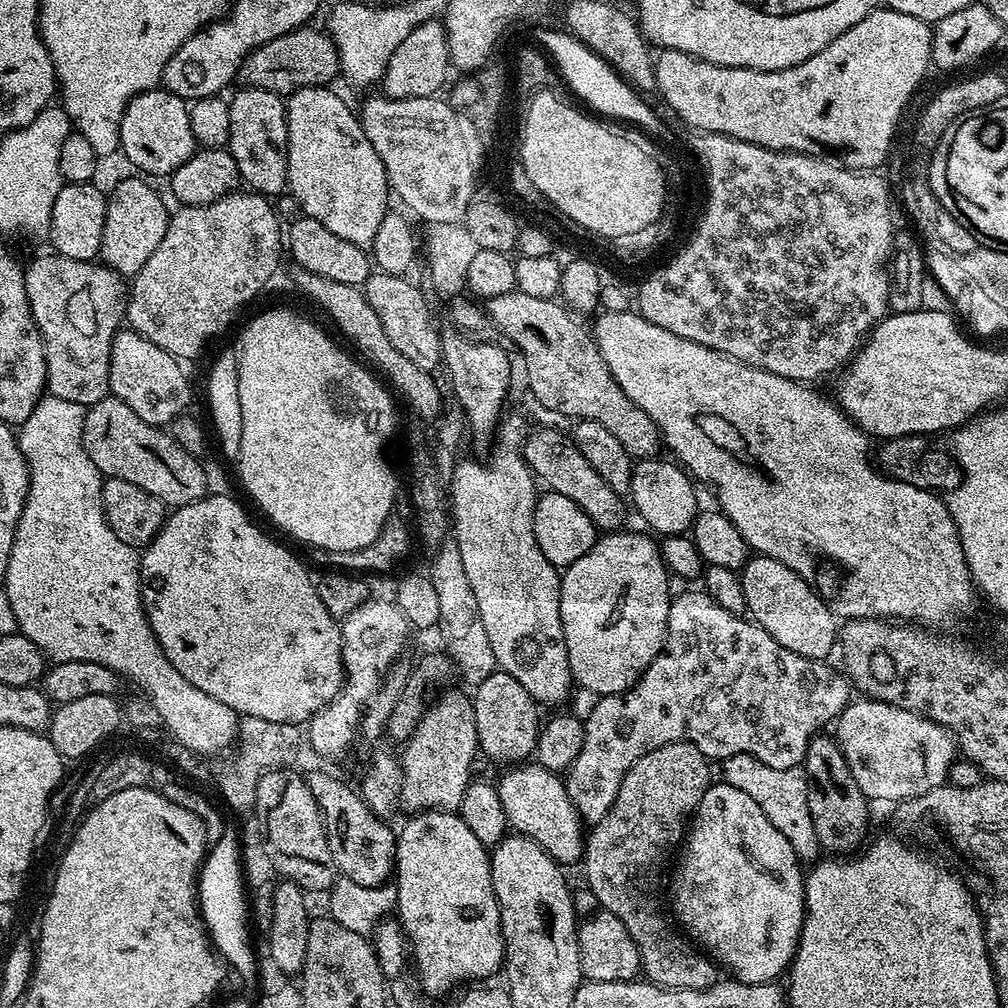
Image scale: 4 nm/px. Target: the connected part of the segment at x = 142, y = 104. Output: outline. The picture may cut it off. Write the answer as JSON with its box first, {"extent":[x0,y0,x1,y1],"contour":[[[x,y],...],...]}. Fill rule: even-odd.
{"extent":[119,86,197,177],"contour":[[[157,86],[150,89],[149,92],[138,94],[126,106],[120,123],[119,151],[122,156],[124,152],[125,158],[137,168],[133,168],[137,173],[147,174],[149,177],[171,177],[172,172],[178,170],[178,166],[182,166],[182,162],[186,162],[186,158],[190,158],[192,153],[197,151],[197,148],[194,134],[190,134],[190,114],[186,100],[180,96],[175,96],[172,92],[167,92],[164,86]]]}

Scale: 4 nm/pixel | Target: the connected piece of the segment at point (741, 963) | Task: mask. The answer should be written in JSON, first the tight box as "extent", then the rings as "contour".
{"extent":[670,782,806,984],"contour":[[[716,782],[709,783],[706,794],[702,794],[702,802],[698,802],[695,813],[691,817],[690,827],[686,832],[686,839],[679,849],[678,859],[675,861],[674,871],[670,876],[670,908],[674,913],[675,923],[713,961],[719,962],[721,965],[724,963],[732,971],[729,973],[735,979],[741,980],[744,984],[770,984],[779,981],[789,971],[792,958],[796,954],[796,948],[800,945],[800,931],[804,925],[805,887],[806,876],[802,871],[802,861],[794,854],[790,842],[786,842],[786,838],[782,838],[782,834],[778,830],[774,830],[774,826],[770,826],[770,818],[766,818],[766,814],[762,814],[762,806],[758,806],[758,802],[754,802],[754,798],[750,798],[750,794],[745,794],[734,786],[723,782],[717,782],[717,784]]]}

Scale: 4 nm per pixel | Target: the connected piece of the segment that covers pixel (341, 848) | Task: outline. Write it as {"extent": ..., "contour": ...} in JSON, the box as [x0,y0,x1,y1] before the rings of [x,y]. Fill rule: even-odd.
{"extent":[306,768,397,886],"contour":[[[316,768],[306,776],[310,786],[310,794],[314,794],[314,802],[318,802],[322,822],[326,830],[326,842],[330,842],[330,854],[334,854],[336,871],[341,877],[345,876],[345,881],[357,884],[358,886],[378,886],[389,883],[393,879],[396,867],[396,837],[397,833],[392,832],[392,828],[387,819],[376,816],[374,810],[365,802],[359,791],[352,788],[344,780],[339,780],[332,772],[327,772],[324,768]]]}

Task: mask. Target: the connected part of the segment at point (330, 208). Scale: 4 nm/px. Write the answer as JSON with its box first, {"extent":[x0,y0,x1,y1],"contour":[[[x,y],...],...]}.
{"extent":[287,87,390,246],"contour":[[[331,87],[299,88],[287,97],[288,109],[288,187],[287,191],[300,203],[301,213],[326,226],[330,234],[346,238],[361,246],[371,245],[382,218],[390,211],[390,185],[382,166],[382,158],[370,146],[360,117]]]}

